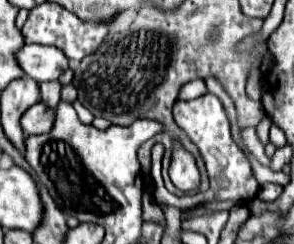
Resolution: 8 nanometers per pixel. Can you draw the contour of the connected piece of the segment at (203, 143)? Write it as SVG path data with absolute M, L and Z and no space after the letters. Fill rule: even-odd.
M205 93L193 101L187 103L177 103L173 107L173 117L177 125L183 125L185 133L191 137L191 141L199 147L205 165L207 165L207 173L211 179L211 189L205 193L197 193L197 195L183 195L177 197L173 193L169 193L163 185L163 177L161 177L161 157L163 157L163 145L155 145L153 147L153 165L151 165L151 177L155 183L155 201L161 207L177 207L177 209L193 209L197 205L205 205L209 201L225 201L225 199L233 199L233 201L249 201L257 195L259 185L253 177L251 171L251 163L247 161L247 157L243 155L243 151L235 145L233 137L231 137L231 125L229 119L225 115L225 109L221 105L221 101L213 95L213 93Z

